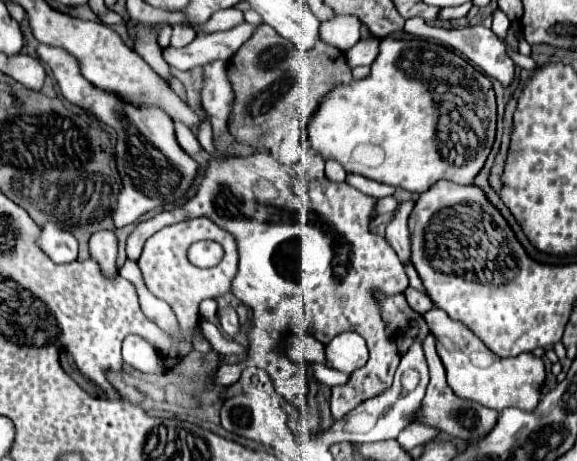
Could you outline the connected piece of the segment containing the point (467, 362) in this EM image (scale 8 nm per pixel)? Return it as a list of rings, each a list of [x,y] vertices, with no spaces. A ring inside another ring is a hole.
[[[432,307],[424,313],[424,319],[430,331],[436,335],[436,349],[446,367],[448,387],[460,399],[476,401],[484,407],[502,411],[506,407],[518,407],[524,411],[534,411],[542,399],[542,385],[546,379],[546,367],[540,357],[532,353],[520,353],[516,357],[498,359],[492,351],[484,347],[484,343],[468,331],[466,325],[452,321],[442,309]],[[476,353],[476,359],[474,359]],[[482,357],[482,361],[478,361]]]

